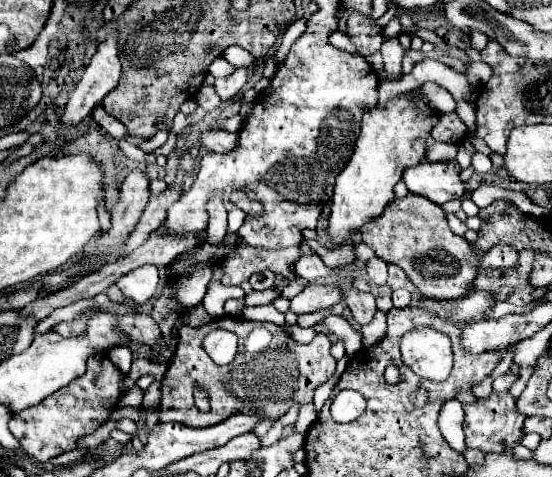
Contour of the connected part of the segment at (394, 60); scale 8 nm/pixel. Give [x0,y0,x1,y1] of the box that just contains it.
[382,39,404,79]

